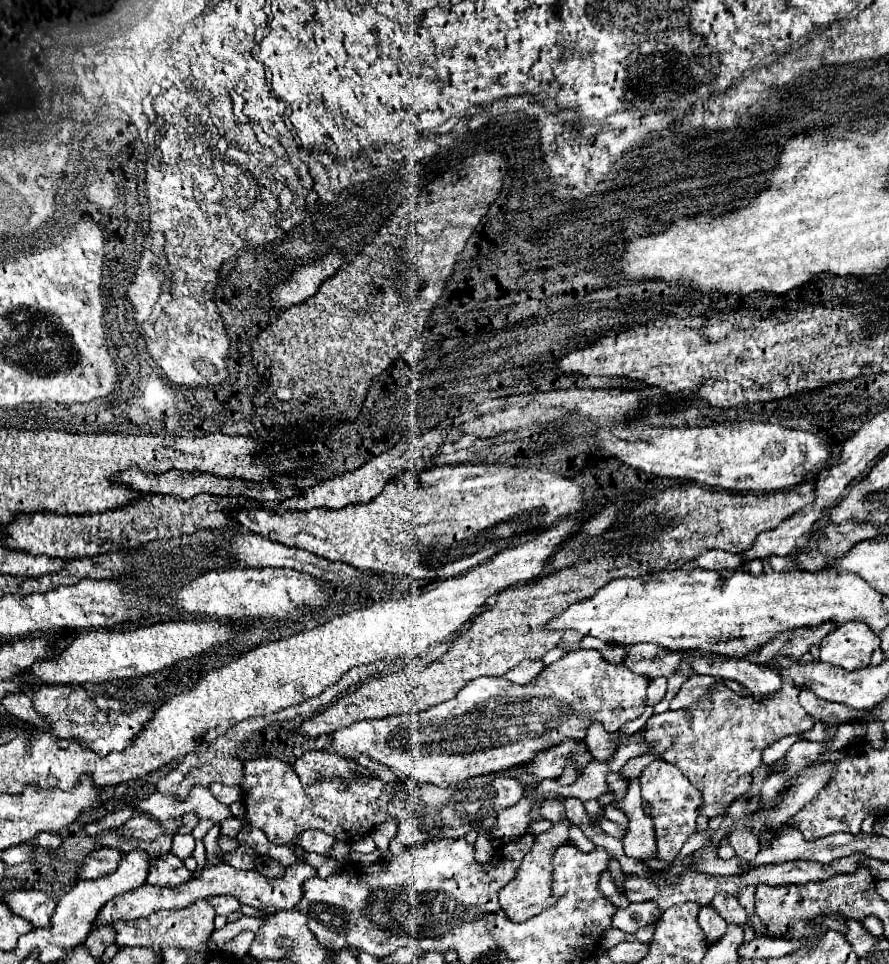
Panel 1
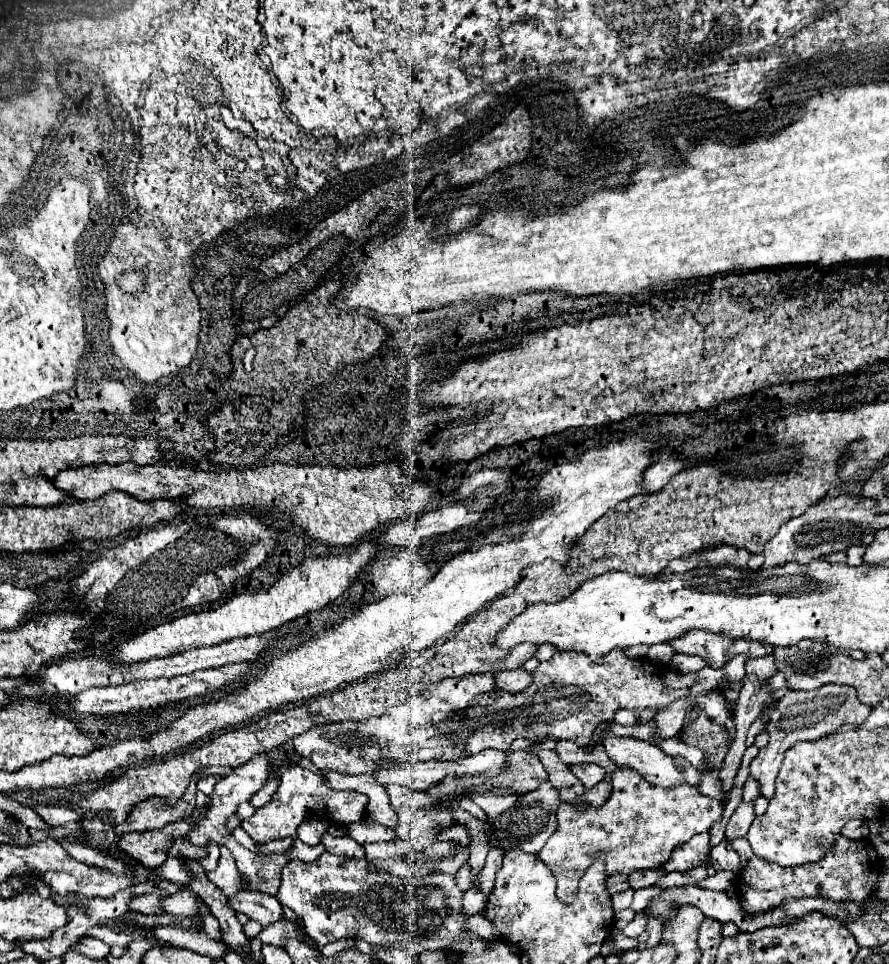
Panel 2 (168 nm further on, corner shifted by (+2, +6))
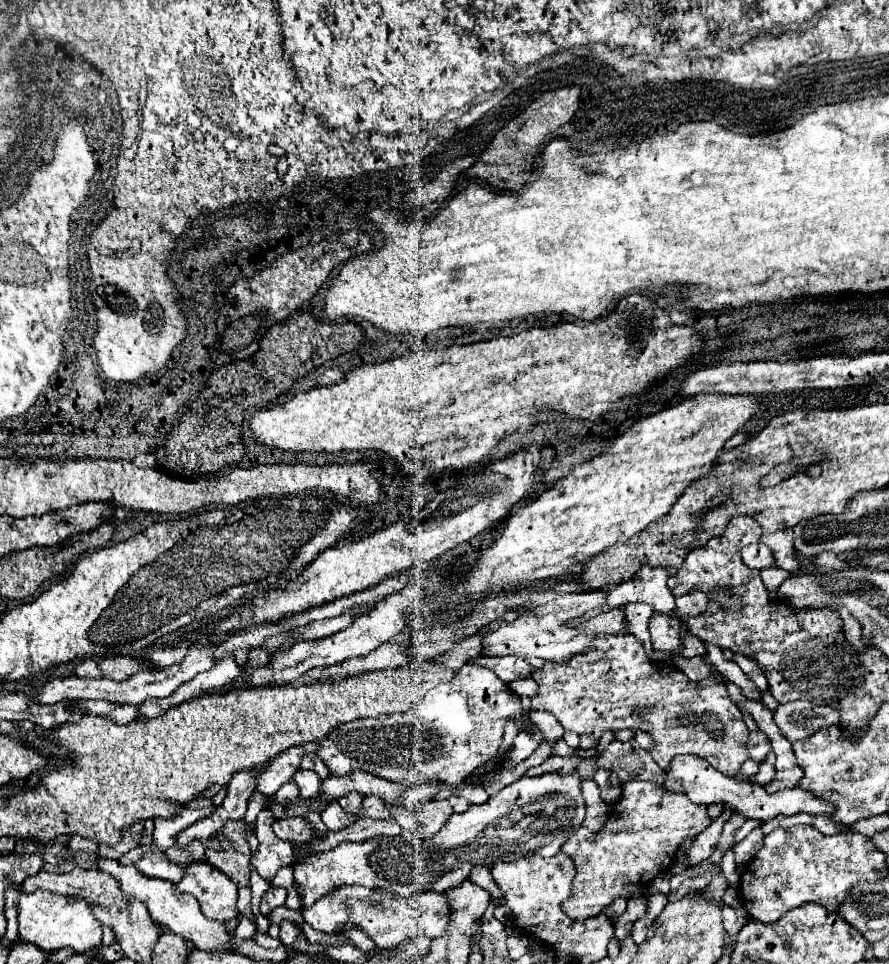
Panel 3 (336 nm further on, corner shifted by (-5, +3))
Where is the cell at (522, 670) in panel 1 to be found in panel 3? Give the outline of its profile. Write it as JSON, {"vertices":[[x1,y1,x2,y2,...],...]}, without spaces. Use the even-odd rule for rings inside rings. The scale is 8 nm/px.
{"vertices":[[519,678,519,680,513,680,509,686,519,696,529,696,529,698,535,698,537,696,537,682,533,678]]}

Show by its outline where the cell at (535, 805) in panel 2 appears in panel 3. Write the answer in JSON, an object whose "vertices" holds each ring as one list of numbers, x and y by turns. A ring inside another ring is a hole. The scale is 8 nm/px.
{"vertices":[[549,772,537,778,521,778,505,786,495,796,489,796,485,804,471,806,467,812,461,812,461,814,453,814,433,838,405,842,401,836,395,836,395,838,377,836,377,838,369,838,367,842,346,842,333,850,309,856,303,860,303,864,295,866,295,882,299,886,301,902,305,906,311,906,315,900,319,900,327,892,343,884,385,888,385,890,397,892,397,896,411,896,423,890,445,892,453,888,453,884,467,880,475,866,487,866,487,864,491,866,495,862,513,862,517,858,533,856,533,854,543,856,543,858,555,856,561,844,573,834,573,830,577,830,583,824,585,802,579,800,579,786,581,786,581,780,577,776,559,776,555,772]]}

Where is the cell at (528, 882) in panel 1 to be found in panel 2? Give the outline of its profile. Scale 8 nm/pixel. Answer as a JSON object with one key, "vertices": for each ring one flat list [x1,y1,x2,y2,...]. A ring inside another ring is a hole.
{"vertices":[[616,769,612,773,612,785,610,799,600,807,590,805,582,811,568,803,560,803,558,829,538,853,558,879,558,899,562,903,574,903,578,883,598,853,604,857,606,877,616,873,630,875,632,871,642,869,660,869,670,859,674,847,698,833,710,831,724,813,722,801,700,795,692,785,684,783,678,789,654,789,654,785,642,781,632,769]]}

